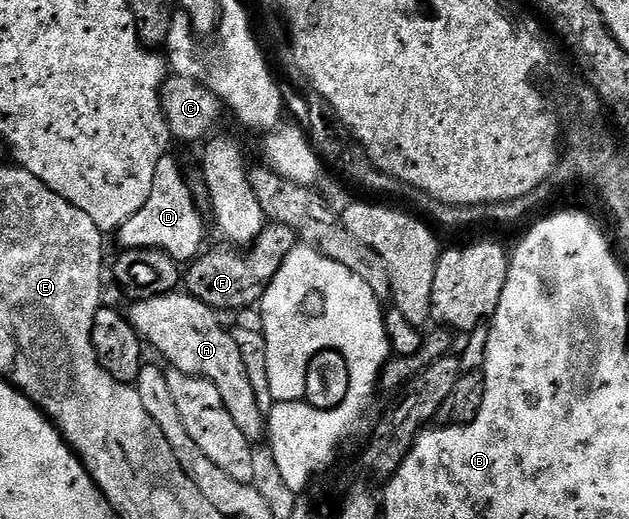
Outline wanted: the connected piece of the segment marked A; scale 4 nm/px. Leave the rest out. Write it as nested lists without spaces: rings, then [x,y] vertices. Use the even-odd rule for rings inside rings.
[[[177,290],[168,292],[158,298],[149,300],[138,300],[131,305],[132,309],[127,309],[128,321],[136,327],[136,333],[140,335],[141,341],[153,344],[166,359],[172,363],[171,367],[177,372],[184,372],[187,376],[201,376],[218,389],[218,394],[222,394],[222,402],[226,410],[230,410],[230,418],[238,425],[238,430],[246,434],[246,438],[253,442],[260,442],[266,436],[266,412],[260,409],[260,400],[256,397],[256,388],[252,385],[252,376],[248,373],[248,364],[244,361],[244,352],[240,349],[240,344],[224,329],[224,324],[216,309],[206,306],[198,298],[189,296],[187,291]]]

